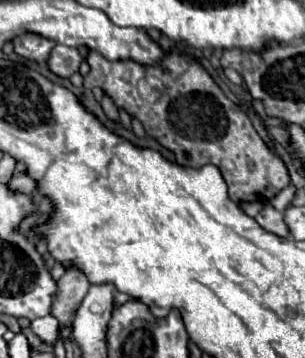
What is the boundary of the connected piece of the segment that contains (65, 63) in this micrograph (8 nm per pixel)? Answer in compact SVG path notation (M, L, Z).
M56 45L48 57L50 71L62 79L68 79L70 75L74 75L78 71L80 63L82 63L82 57L80 57L78 49L66 47L66 45Z

